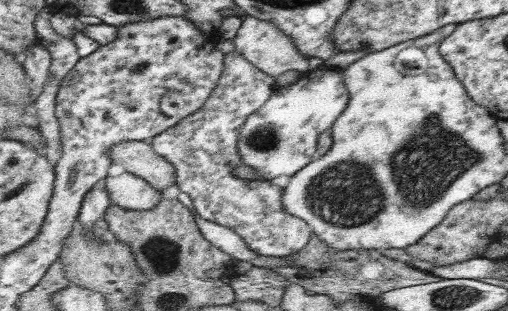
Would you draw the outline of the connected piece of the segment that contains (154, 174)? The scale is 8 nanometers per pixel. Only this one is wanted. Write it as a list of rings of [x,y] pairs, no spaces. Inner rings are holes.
[[[126,141],[109,150],[113,163],[122,165],[126,172],[145,179],[162,192],[177,184],[177,168],[165,156],[158,155],[149,141]]]

